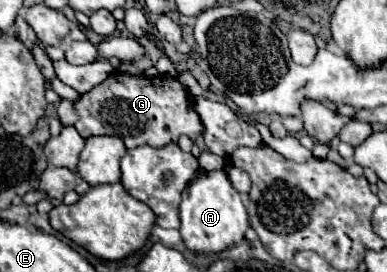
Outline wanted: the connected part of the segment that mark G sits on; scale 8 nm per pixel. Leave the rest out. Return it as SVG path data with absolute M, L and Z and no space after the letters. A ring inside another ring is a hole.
M113 72L103 84L95 86L91 92L81 94L75 102L79 120L75 122L77 132L87 136L119 136L127 148L137 148L149 144L153 148L177 142L181 134L193 140L203 132L203 124L197 112L191 108L191 100L186 89L173 77L127 76L123 72Z

